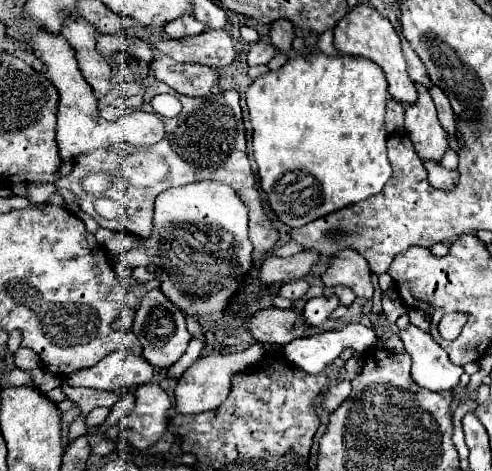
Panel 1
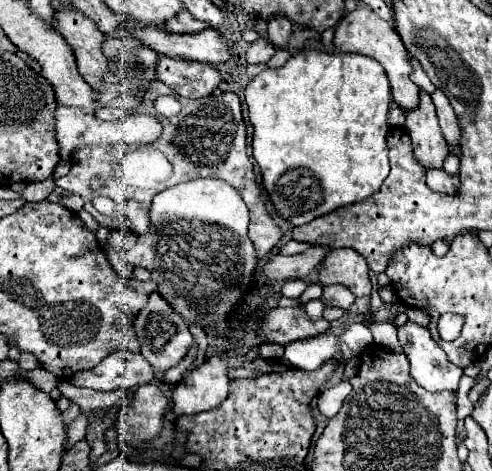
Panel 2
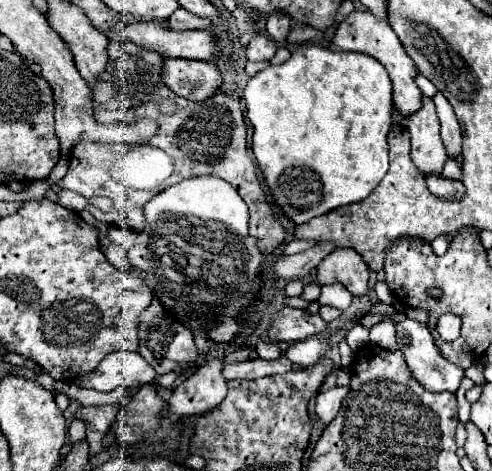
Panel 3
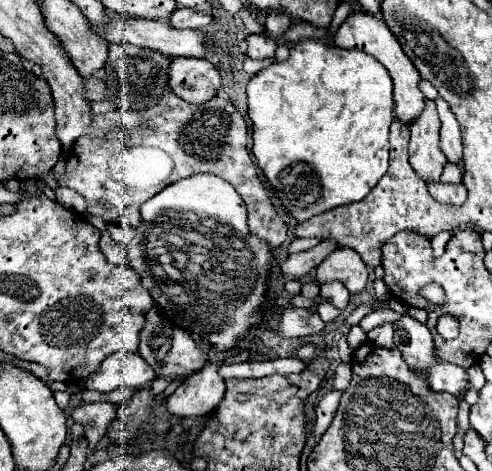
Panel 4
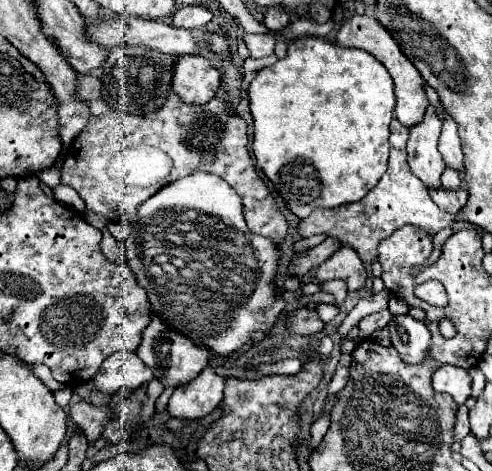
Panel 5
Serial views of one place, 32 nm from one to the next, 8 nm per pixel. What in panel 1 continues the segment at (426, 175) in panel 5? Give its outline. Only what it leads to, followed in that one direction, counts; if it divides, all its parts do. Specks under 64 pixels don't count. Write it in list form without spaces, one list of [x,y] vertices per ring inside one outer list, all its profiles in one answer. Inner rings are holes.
[[[418,86],[418,102],[406,108],[406,134],[410,136],[414,150],[422,162],[440,164],[444,152],[448,150],[448,138],[444,136],[436,108],[428,90]]]

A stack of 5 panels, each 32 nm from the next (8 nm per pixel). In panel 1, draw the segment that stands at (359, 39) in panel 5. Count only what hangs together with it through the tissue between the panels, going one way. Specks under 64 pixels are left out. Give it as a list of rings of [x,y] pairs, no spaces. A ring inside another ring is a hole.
[[[358,4],[352,8],[334,28],[334,46],[340,54],[350,54],[350,56],[364,56],[368,60],[374,60],[386,74],[388,80],[388,92],[392,98],[396,98],[402,104],[414,104],[418,94],[416,94],[416,84],[408,78],[408,64],[404,60],[404,52],[400,46],[400,36],[396,34],[394,26],[382,18],[372,6],[368,4]]]

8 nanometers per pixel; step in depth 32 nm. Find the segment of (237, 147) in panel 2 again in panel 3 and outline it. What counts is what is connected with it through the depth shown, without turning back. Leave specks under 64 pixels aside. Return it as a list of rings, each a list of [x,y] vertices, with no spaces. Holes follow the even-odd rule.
[[[166,86],[160,88],[160,94],[140,108],[130,110],[106,110],[94,114],[98,124],[134,124],[138,118],[150,118],[158,124],[156,136],[148,138],[144,144],[102,144],[82,140],[76,144],[68,156],[68,172],[58,182],[60,188],[74,190],[88,201],[86,210],[104,224],[122,224],[134,230],[144,228],[142,208],[144,204],[160,194],[164,188],[178,184],[180,180],[192,176],[218,176],[230,182],[242,200],[250,208],[250,236],[254,236],[264,254],[270,254],[278,248],[286,230],[276,220],[272,204],[266,190],[262,188],[256,166],[252,164],[246,148],[246,124],[242,118],[240,102],[232,96],[216,94],[200,104],[176,96]],[[170,98],[176,102],[178,110],[174,114],[160,112],[160,100]],[[100,198],[100,200],[99,200]],[[98,200],[98,207],[94,202]]]

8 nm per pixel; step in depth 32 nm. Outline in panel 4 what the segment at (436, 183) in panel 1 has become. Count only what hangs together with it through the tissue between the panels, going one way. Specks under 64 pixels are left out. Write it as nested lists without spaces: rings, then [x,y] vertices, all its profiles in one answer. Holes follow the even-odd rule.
[[[428,184],[430,196],[446,206],[460,206],[466,200],[466,188],[462,184]]]

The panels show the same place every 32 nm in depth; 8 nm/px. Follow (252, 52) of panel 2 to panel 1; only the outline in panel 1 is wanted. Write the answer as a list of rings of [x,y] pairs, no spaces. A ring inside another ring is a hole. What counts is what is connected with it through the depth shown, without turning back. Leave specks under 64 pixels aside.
[[[258,40],[250,46],[248,50],[248,64],[250,66],[258,66],[258,64],[268,64],[274,56],[276,48],[270,44],[270,42],[264,42],[264,40]]]

